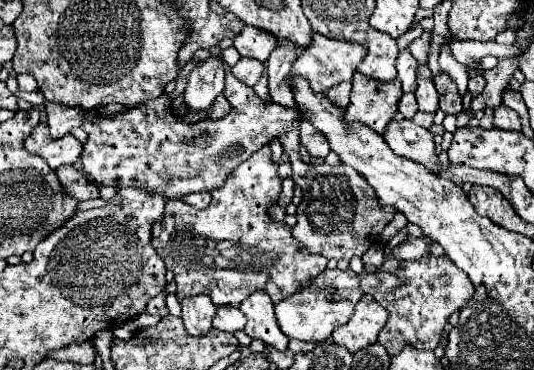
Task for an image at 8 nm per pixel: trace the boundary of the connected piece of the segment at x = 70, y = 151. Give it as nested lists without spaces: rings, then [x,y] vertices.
[[[40,123],[26,139],[24,147],[28,153],[42,157],[52,169],[62,165],[74,165],[80,159],[82,143],[72,135],[64,135],[64,139],[52,139],[48,135],[48,125]]]

